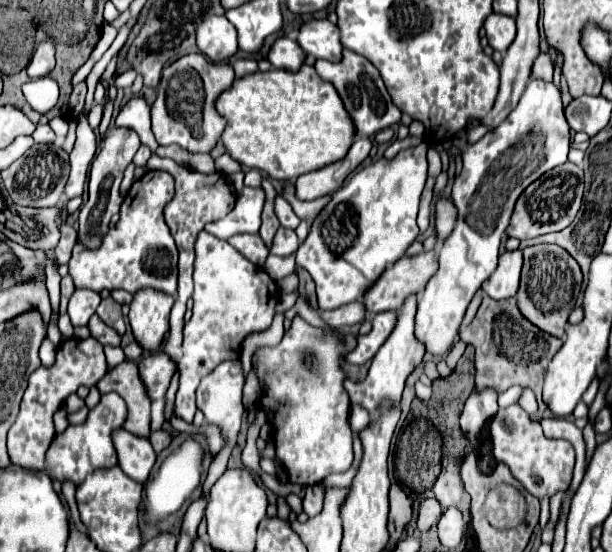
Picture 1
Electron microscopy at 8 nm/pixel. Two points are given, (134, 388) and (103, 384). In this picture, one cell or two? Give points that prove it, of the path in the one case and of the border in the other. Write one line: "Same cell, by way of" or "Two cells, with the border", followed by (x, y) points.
Same cell, by way of (119, 387)

